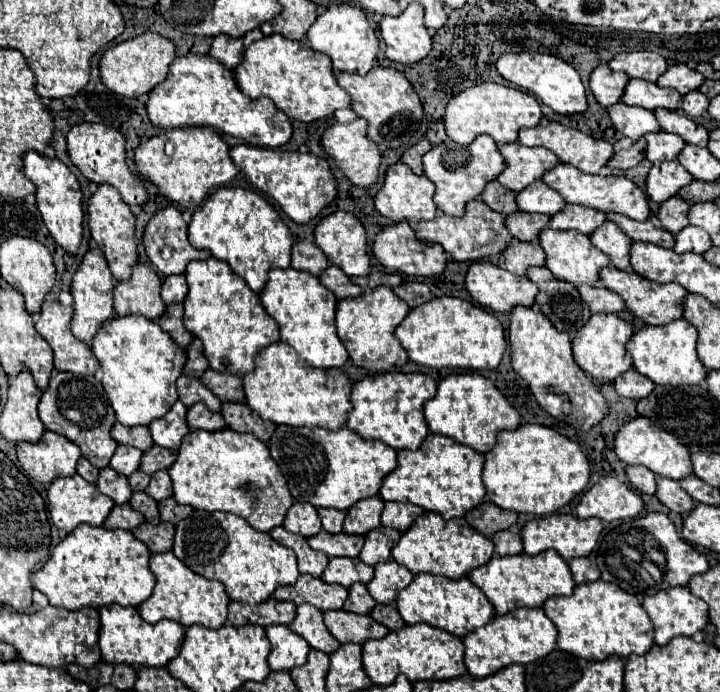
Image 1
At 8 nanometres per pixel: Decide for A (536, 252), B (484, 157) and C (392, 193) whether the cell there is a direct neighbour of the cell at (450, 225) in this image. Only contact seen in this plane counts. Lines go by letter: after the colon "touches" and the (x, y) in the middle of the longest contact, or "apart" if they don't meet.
A: touches (504, 249)
B: touches (463, 212)
C: touches (429, 219)

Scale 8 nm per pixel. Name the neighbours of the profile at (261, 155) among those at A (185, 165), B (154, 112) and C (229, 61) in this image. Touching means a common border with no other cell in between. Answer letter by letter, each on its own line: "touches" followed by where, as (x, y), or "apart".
A: touches (233, 162)
B: touches (262, 146)
C: apart

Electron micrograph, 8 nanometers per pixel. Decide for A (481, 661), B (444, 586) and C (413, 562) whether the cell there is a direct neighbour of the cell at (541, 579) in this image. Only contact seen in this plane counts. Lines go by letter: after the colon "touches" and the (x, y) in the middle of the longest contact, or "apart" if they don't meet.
A: touches (518, 607)
B: touches (483, 593)
C: touches (480, 565)

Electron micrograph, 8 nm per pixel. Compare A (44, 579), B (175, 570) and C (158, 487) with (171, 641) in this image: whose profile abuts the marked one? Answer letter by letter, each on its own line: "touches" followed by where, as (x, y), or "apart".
A: touches (118, 604)
B: touches (159, 620)
C: apart

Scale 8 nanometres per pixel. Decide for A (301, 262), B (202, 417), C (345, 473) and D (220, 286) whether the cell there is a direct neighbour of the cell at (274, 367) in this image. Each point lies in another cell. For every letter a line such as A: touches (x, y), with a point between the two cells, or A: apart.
A: apart
B: apart
C: touches (310, 426)
D: touches (256, 353)

